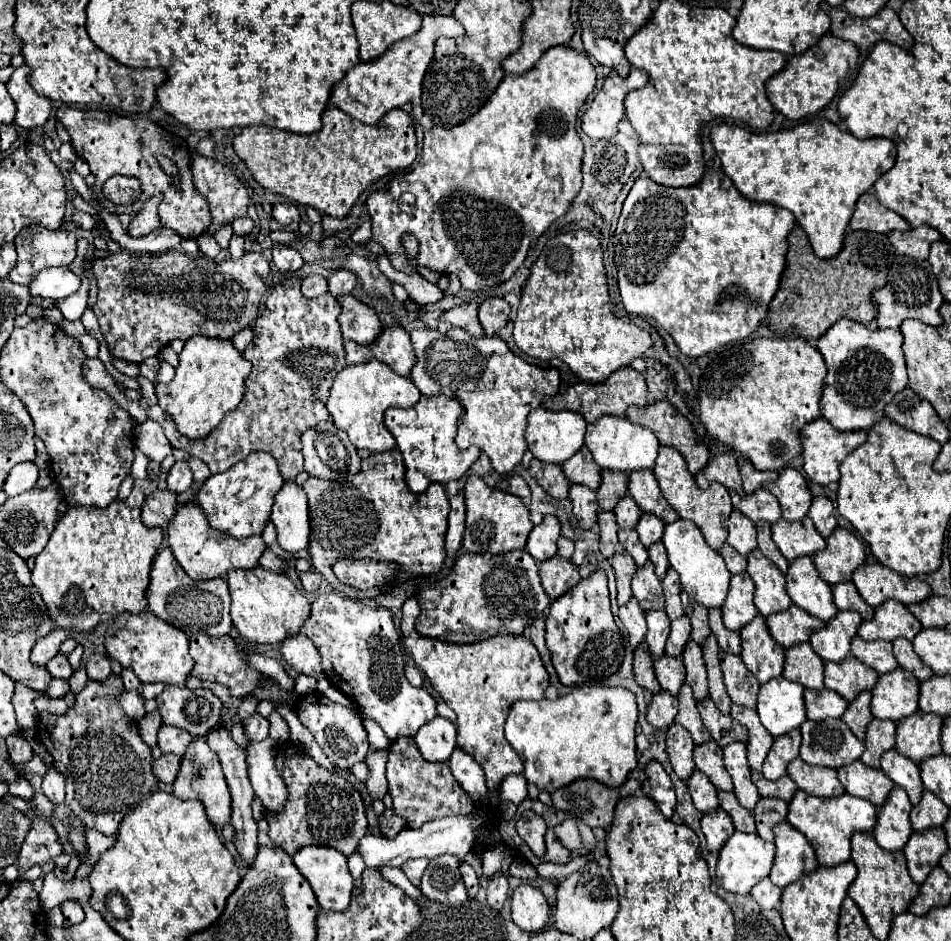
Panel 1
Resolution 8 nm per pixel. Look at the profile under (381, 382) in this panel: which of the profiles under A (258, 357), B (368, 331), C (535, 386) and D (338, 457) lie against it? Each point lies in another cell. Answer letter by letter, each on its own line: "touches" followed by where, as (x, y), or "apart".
A: touches (329, 390)
B: apart
C: touches (415, 385)
D: touches (344, 432)

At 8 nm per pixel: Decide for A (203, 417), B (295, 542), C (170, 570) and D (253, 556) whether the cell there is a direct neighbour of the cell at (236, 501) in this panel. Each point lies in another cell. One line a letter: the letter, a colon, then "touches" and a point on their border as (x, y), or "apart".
A: apart
B: touches (274, 499)
C: apart
D: touches (219, 530)

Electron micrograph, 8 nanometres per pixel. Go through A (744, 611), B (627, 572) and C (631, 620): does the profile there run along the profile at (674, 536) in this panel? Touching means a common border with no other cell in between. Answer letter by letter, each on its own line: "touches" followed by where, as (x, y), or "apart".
A: touches (728, 592)
B: apart
C: apart

